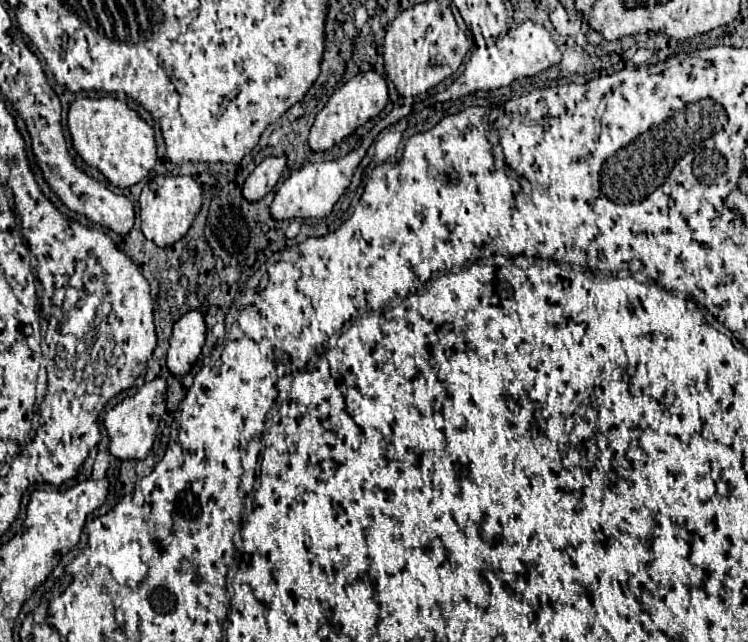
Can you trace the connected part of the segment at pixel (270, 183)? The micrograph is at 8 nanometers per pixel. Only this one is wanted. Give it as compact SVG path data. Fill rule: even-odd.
M270 156L270 158L262 160L254 168L254 172L246 178L246 182L242 186L242 196L248 202L258 202L276 186L284 168L286 168L286 156Z

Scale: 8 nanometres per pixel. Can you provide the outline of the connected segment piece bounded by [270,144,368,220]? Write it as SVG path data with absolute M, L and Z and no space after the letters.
M362 144L358 150L346 154L340 160L330 160L330 162L316 162L316 164L306 164L300 170L292 172L282 186L278 188L274 202L270 204L270 214L274 220L290 220L290 218L324 218L329 216L338 202L338 198L346 192L350 186L354 168L360 164L368 146Z

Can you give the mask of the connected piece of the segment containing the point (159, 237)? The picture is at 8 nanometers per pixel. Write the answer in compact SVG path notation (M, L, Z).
M158 176L150 184L144 186L140 198L140 230L146 236L146 240L152 240L156 246L164 248L174 242L178 242L182 236L186 236L188 228L192 226L194 218L200 212L202 206L202 190L190 176L176 176L176 178L164 178Z

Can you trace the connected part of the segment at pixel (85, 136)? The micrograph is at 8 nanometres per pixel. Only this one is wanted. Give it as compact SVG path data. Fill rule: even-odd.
M78 98L68 110L68 130L78 156L98 168L112 186L130 188L148 176L156 164L154 130L118 98Z

